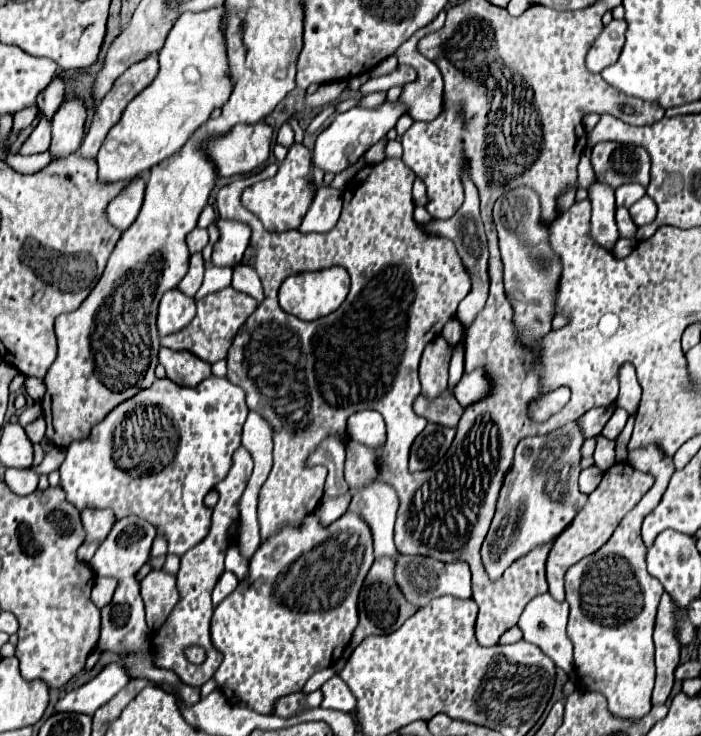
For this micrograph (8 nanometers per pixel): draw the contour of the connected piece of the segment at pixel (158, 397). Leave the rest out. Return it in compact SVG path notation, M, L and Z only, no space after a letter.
M168 377L156 379L152 387L116 405L104 421L92 427L86 439L74 441L66 449L66 459L60 465L60 485L66 491L66 499L78 511L86 507L108 507L116 517L142 517L156 527L158 537L166 539L168 553L184 555L210 531L212 509L204 505L204 497L230 471L232 455L240 447L246 415L244 391L226 377L208 377L196 387L178 385Z

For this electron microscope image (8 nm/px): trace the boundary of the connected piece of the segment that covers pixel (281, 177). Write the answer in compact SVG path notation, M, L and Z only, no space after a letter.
M294 143L288 149L286 159L280 163L278 173L272 179L254 183L244 189L242 193L242 205L252 211L264 225L266 231L288 231L300 227L312 199L314 199L314 185L310 185L310 149L306 149L302 143Z

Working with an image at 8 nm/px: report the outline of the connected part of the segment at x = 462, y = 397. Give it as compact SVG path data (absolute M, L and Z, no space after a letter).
M476 369L472 373L462 375L460 383L454 389L454 397L460 401L462 407L466 407L468 403L474 403L476 399L480 399L484 391L488 391L488 381L484 379L484 371Z

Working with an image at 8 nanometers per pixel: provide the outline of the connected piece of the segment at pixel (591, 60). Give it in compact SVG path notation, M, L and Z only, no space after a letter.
M612 21L606 25L606 31L594 41L586 55L586 69L590 73L600 73L604 67L618 61L620 51L624 47L624 33L626 33L626 21Z

